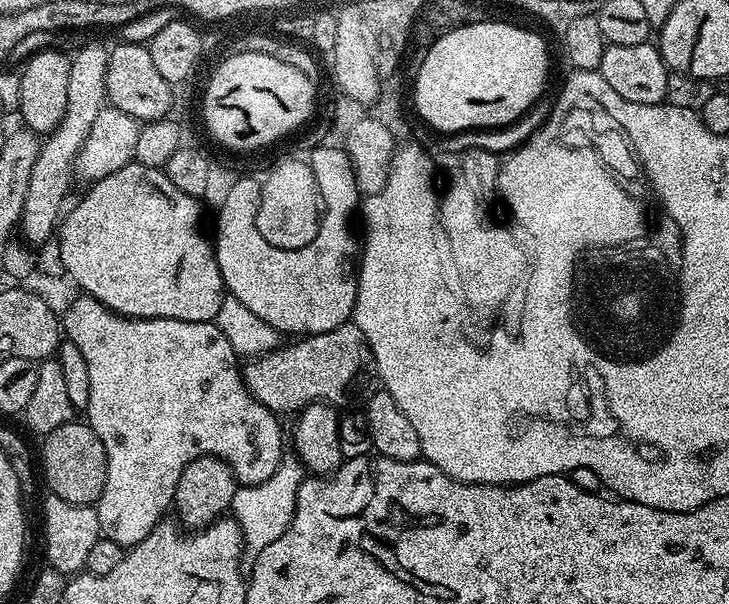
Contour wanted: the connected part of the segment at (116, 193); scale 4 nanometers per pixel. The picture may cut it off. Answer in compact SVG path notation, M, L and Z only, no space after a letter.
M135 162L122 166L122 170L114 170L114 174L106 174L106 178L101 180L93 180L87 185L88 193L77 202L76 205L69 207L67 209L66 215L63 217L62 223L58 228L58 243L60 246L62 265L65 266L67 279L72 279L74 283L80 287L79 291L85 296L93 296L98 302L102 302L109 310L112 312L117 312L119 316L133 316L135 320L181 320L182 322L212 322L215 321L216 315L218 314L218 306L222 306L226 295L226 289L224 287L224 279L222 274L218 270L218 262L216 261L216 249L214 247L213 241L208 240L204 237L204 232L200 229L200 204L201 201L195 196L190 194L182 194L182 190L178 190L178 186L174 186L174 182L170 182L167 171L151 168L145 164L137 164Z

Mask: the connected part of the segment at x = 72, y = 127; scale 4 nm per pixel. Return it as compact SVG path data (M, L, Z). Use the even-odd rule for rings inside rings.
M88 44L77 50L76 57L71 57L68 65L70 90L66 90L66 114L60 125L43 137L34 170L30 170L30 186L26 190L24 213L20 215L18 225L19 231L24 231L25 238L34 246L44 245L53 239L66 208L64 199L74 181L76 156L82 150L82 142L86 142L86 134L90 134L90 126L94 126L94 118L98 118L98 114L106 107L108 54L107 47Z

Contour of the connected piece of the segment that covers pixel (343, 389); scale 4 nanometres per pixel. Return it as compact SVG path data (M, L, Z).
M354 322L292 343L296 344L285 343L272 352L251 357L242 368L244 385L248 387L249 394L277 414L296 414L301 408L317 402L340 406L348 396L348 387L370 364L366 334L362 334Z

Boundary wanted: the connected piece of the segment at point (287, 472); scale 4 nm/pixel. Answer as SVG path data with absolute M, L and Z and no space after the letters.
M288 454L281 459L278 470L274 470L274 474L270 474L270 478L266 478L266 482L237 487L230 516L231 519L238 522L238 526L242 530L245 557L255 558L290 526L292 515L296 509L300 483L305 479L304 465L296 459L295 455Z

